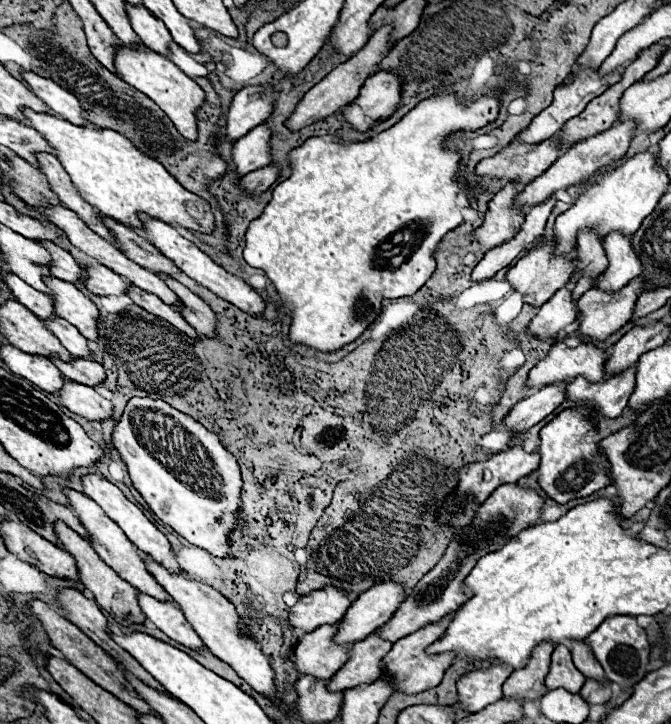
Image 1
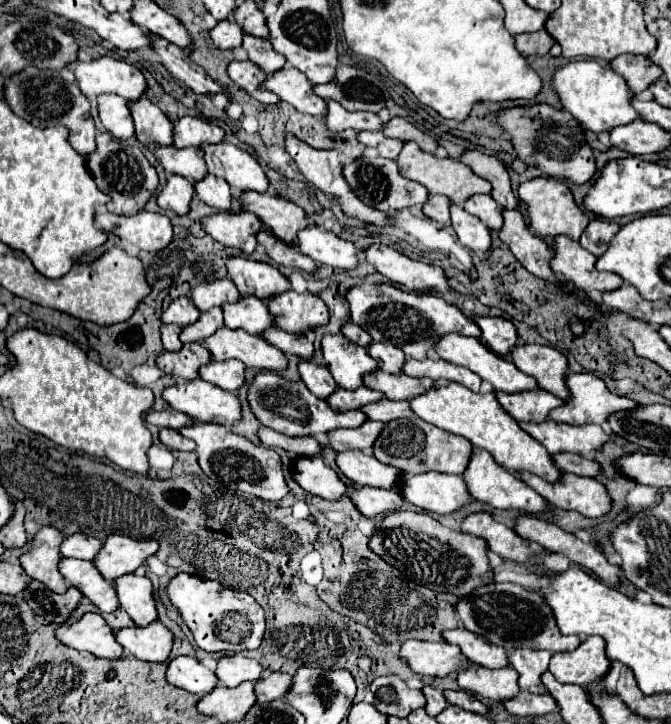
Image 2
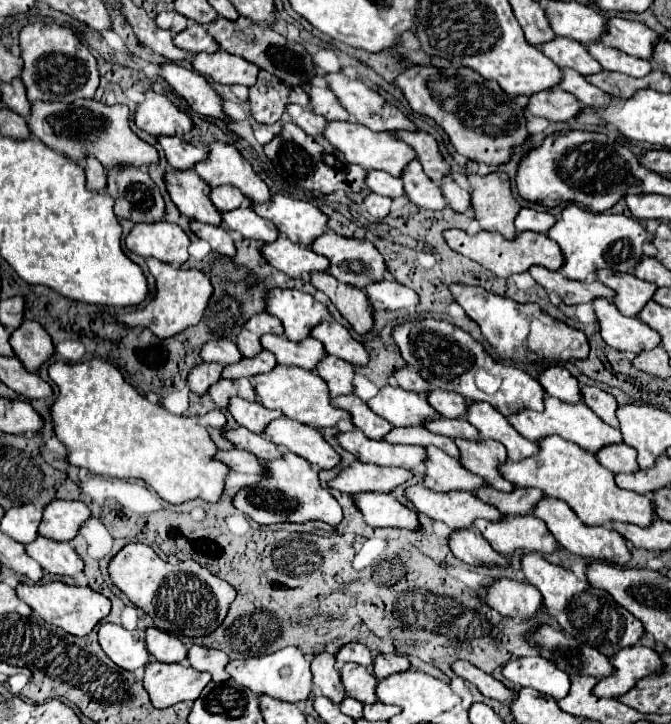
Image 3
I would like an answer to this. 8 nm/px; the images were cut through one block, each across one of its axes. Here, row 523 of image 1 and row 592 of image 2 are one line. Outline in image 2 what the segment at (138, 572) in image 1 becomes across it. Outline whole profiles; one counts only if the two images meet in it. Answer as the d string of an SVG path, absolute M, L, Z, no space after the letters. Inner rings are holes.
M60 558L58 566L60 574L64 574L66 582L76 586L98 610L112 612L118 608L118 598L110 582L102 578L102 574L88 560Z

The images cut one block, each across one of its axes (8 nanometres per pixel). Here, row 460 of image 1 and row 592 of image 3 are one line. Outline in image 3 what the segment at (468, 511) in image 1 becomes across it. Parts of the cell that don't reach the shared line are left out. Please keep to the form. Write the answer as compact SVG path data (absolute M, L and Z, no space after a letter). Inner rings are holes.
M510 578L492 580L484 592L478 594L490 608L498 610L504 616L534 618L542 608L542 596L538 588L528 582L516 582Z

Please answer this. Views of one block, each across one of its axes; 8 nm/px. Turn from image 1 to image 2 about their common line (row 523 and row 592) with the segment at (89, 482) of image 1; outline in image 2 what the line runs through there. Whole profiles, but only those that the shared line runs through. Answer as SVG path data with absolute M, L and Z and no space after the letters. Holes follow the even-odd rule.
M126 574L122 578L116 578L112 582L120 608L128 612L128 616L138 624L146 626L152 620L156 620L156 604L152 598L152 584L146 576Z

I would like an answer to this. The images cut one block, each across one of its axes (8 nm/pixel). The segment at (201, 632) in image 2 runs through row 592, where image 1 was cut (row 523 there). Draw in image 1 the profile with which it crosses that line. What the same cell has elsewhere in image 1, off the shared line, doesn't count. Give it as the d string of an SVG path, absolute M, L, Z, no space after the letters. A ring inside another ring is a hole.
M134 396L128 400L120 422L112 432L112 442L128 466L132 484L144 496L150 510L170 524L190 544L210 552L212 556L230 558L230 534L246 528L242 518L242 476L234 456L220 444L218 436L208 432L192 416L178 412L170 404L152 398Z

